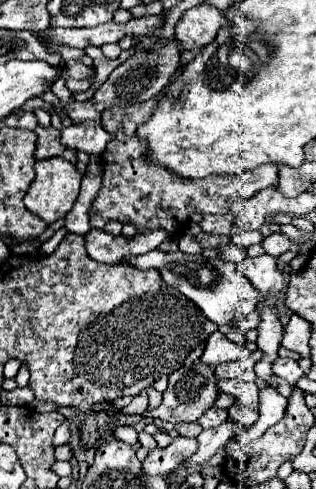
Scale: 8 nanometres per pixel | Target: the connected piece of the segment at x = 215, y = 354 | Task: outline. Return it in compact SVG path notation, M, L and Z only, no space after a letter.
M215 330L209 340L207 340L207 346L203 350L203 356L201 356L201 362L209 364L209 366L217 366L221 362L231 362L231 360L243 360L251 356L251 350L247 350L245 346L239 346L235 342L231 342L227 338L225 332L221 330Z

